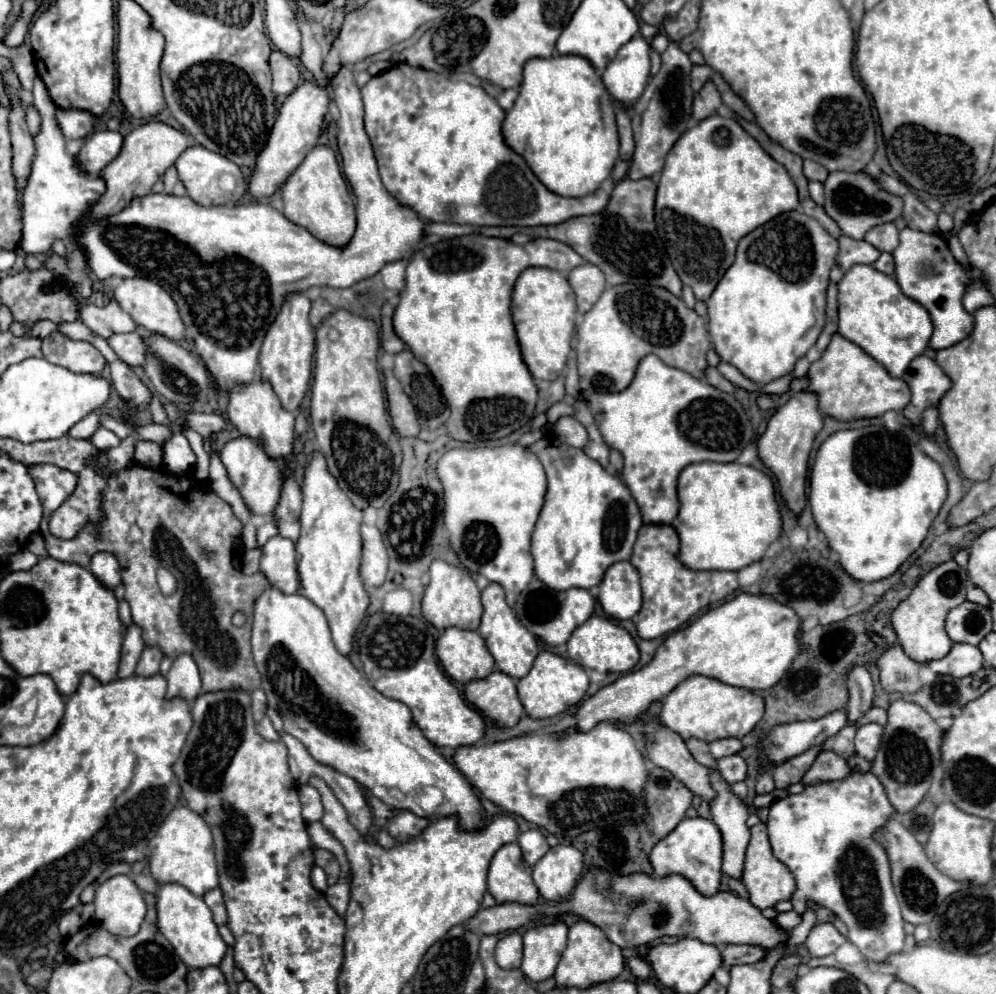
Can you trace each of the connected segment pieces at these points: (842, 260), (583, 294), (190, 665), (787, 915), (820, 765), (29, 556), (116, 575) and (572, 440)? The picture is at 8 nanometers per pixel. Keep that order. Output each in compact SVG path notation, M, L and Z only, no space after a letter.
M840 236L838 244L840 244L840 250L838 250L838 256L836 256L836 264L830 272L832 282L840 282L840 278L852 266L856 266L856 264L874 264L880 256L880 252L864 240L852 240L848 236Z
M594 264L576 266L568 274L568 282L576 294L576 306L580 314L586 314L606 288L604 272L600 272L600 268L596 268Z
M182 654L180 658L174 660L168 676L168 690L166 690L166 698L184 698L186 702L192 702L196 696L202 694L202 682L198 676L198 668L196 662L190 654Z
M792 910L792 912L782 912L778 918L776 918L776 922L782 926L782 928L786 928L786 930L790 930L790 928L796 928L798 924L800 924L800 916Z
M820 752L818 758L814 760L812 768L806 772L806 776L802 778L804 784L814 786L820 782L832 782L832 780L842 780L850 774L848 762L834 754L834 752Z
M24 549L10 556L8 566L10 566L11 571L26 571L35 566L38 561L39 557L29 550Z
M98 552L92 556L90 572L104 584L108 590L114 590L120 584L120 566L118 560L108 552Z
M572 416L558 418L558 422L554 424L554 434L562 444L576 446L576 448L582 448L588 442L586 428Z

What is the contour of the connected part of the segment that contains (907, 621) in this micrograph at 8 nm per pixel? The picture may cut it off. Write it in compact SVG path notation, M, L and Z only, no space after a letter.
M948 560L932 568L926 576L920 578L912 594L898 604L898 608L892 612L890 618L892 628L906 656L910 656L914 662L924 664L928 660L940 660L950 652L952 642L944 630L944 620L950 608L956 608L962 602L966 602L966 586L968 586L968 574L954 560Z

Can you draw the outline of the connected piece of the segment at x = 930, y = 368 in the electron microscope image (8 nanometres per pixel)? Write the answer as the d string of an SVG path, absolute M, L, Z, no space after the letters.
M928 356L914 358L902 378L912 392L910 404L904 408L904 416L912 424L920 424L922 412L928 406L938 406L944 392L948 392L948 388L952 386L942 368Z

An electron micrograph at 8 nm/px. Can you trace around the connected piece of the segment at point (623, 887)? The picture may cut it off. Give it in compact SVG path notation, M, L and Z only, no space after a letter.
M594 868L590 870L590 878L592 880L580 880L576 884L570 902L562 902L556 906L540 904L538 908L522 904L500 904L492 908L482 908L476 916L468 920L466 926L470 932L486 936L518 930L526 922L534 920L538 914L552 916L560 912L574 912L586 918L588 922L600 926L604 934L620 948L638 948L662 936L696 938L704 944L714 944L718 948L722 948L724 944L752 944L762 948L776 948L778 944L786 944L790 938L790 932L776 926L776 922L766 918L750 900L744 900L734 892L718 892L706 898L700 892L696 892L696 888L682 876L618 876Z

